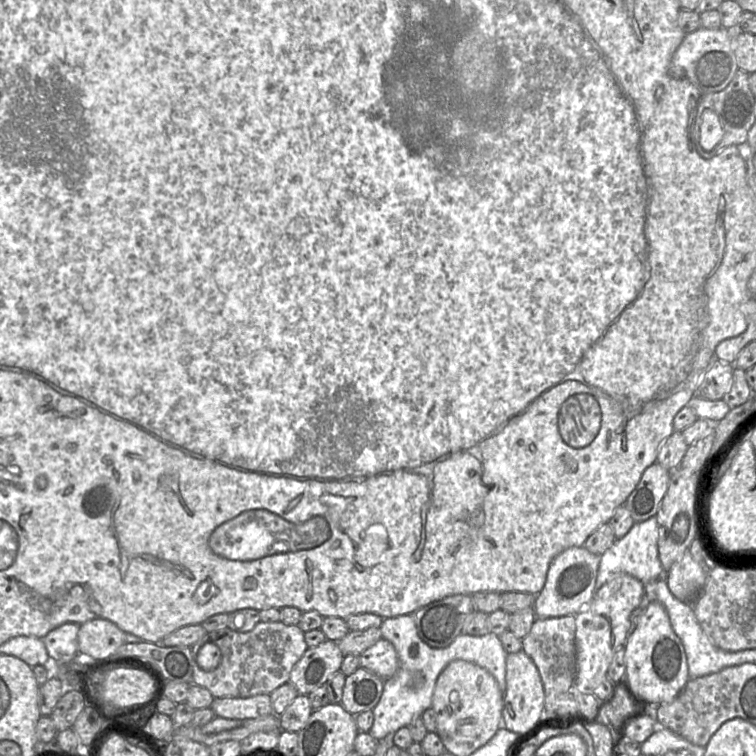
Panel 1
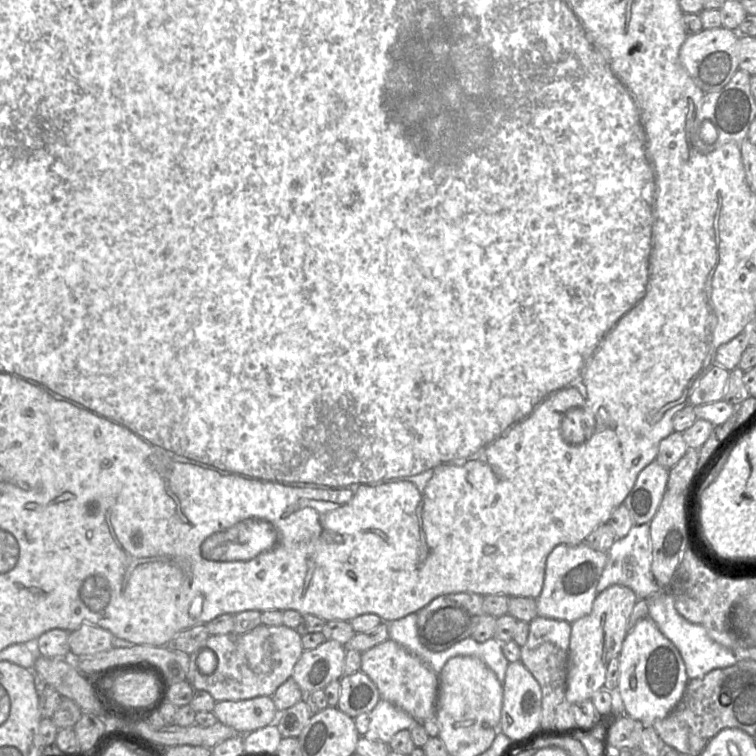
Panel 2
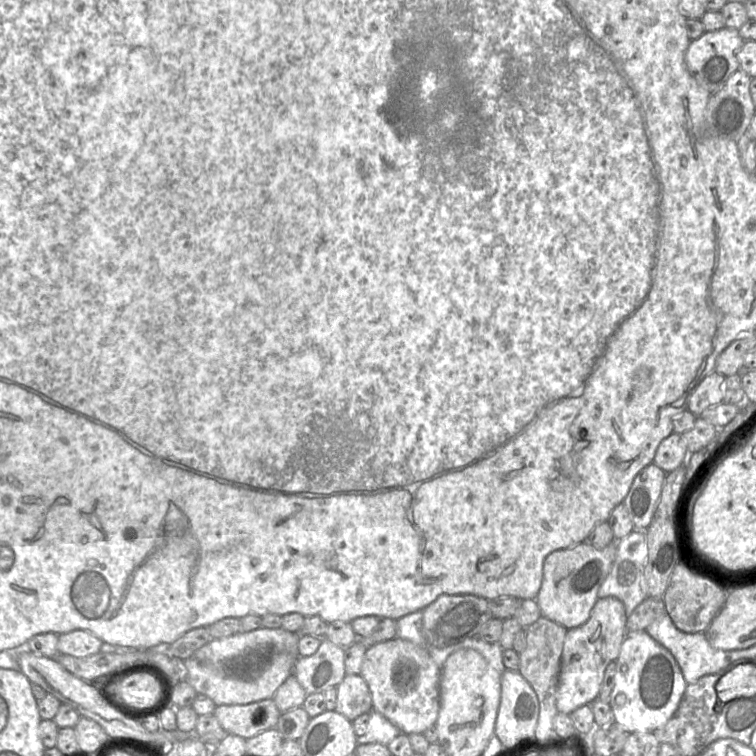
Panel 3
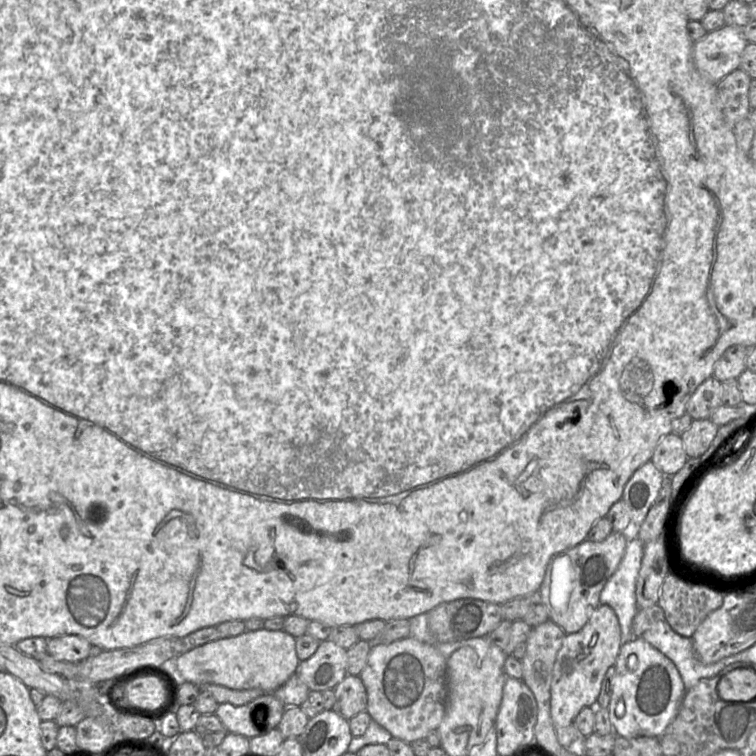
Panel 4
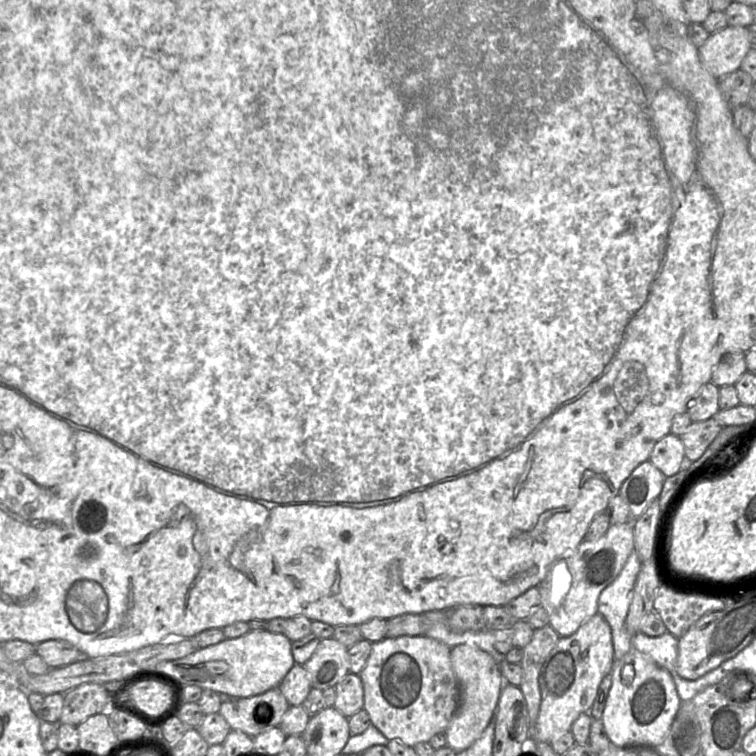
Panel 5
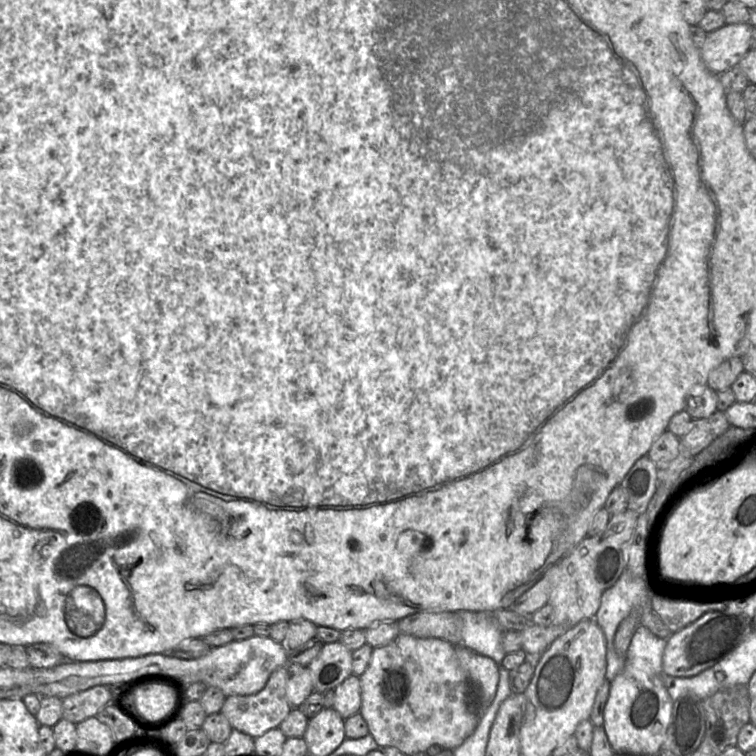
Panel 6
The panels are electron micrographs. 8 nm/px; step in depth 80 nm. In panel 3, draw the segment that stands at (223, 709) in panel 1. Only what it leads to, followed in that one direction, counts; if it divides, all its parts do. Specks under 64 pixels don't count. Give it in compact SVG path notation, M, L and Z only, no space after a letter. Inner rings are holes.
M270 698L245 705L219 705L213 715L227 734L250 739L275 728L281 712Z

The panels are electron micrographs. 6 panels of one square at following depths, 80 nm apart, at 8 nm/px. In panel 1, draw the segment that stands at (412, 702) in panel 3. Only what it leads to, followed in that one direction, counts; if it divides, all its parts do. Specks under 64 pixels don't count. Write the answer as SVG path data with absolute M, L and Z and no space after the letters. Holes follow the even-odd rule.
M381 638L360 654L360 667L383 680L391 678L399 668L394 646L388 640Z

